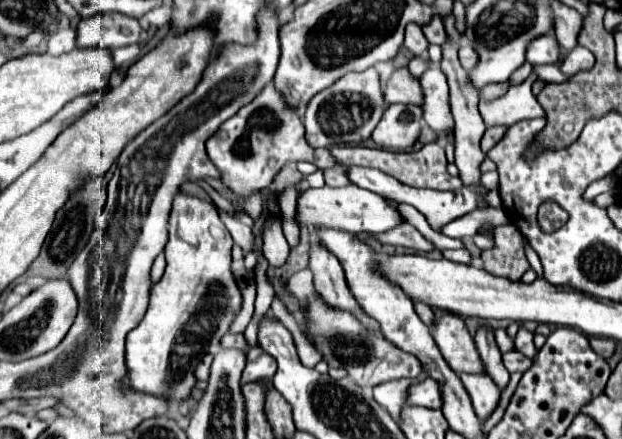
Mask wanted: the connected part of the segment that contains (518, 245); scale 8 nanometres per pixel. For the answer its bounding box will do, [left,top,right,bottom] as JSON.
[483,224,529,280]

